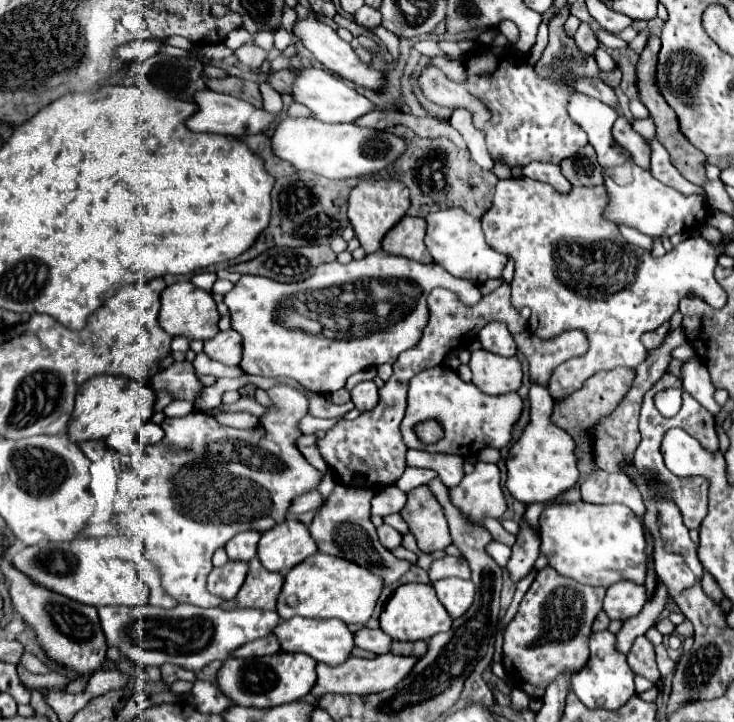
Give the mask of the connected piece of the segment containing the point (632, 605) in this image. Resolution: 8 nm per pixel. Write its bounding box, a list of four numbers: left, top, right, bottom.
[603,581,647,621]

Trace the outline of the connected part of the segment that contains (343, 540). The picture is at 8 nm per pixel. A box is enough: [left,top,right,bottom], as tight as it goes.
[309,483,413,585]

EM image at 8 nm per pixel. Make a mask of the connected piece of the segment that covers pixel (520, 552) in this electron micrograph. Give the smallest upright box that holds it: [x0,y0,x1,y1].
[505,519,539,583]

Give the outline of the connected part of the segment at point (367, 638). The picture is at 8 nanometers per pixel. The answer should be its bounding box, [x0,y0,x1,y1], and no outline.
[355,627,391,655]

